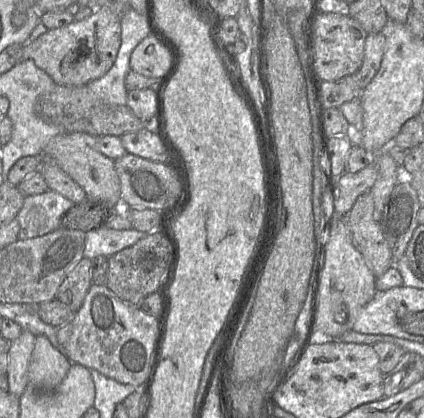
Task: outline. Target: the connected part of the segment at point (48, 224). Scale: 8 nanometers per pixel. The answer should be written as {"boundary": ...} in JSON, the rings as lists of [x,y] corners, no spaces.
{"boundary":[[[52,190],[25,197],[23,205],[16,217],[20,225],[18,239],[32,239],[58,229],[62,216],[73,206],[74,203],[71,200]]]}

